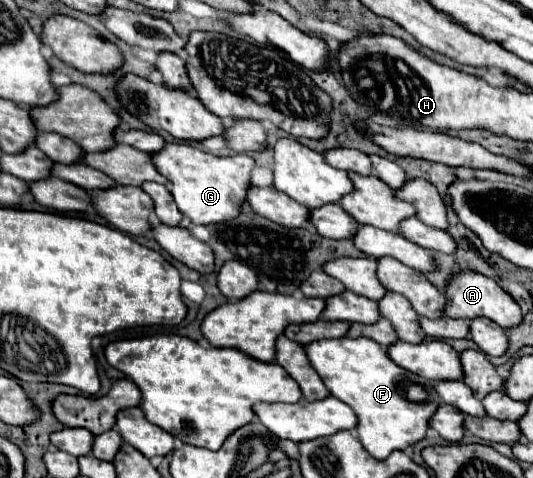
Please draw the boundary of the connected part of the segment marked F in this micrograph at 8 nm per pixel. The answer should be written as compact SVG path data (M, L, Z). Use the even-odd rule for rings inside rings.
M333 338L333 340L323 340L323 342L315 342L311 346L305 346L307 356L313 364L313 368L319 372L321 380L325 382L327 390L331 392L331 396L339 398L341 402L345 402L347 406L351 406L359 418L359 426L355 428L359 442L363 444L363 448L377 460L385 460L393 450L405 450L407 446L413 446L415 442L425 438L425 432L429 428L429 420L433 418L433 414L437 412L437 408L443 404L443 400L439 398L439 394L435 392L433 384L417 374L411 374L407 370L403 370L401 366L397 366L389 354L385 346L379 346L377 342L371 342L369 338ZM413 386L421 386L427 392L427 400L425 402L413 402L407 392Z

